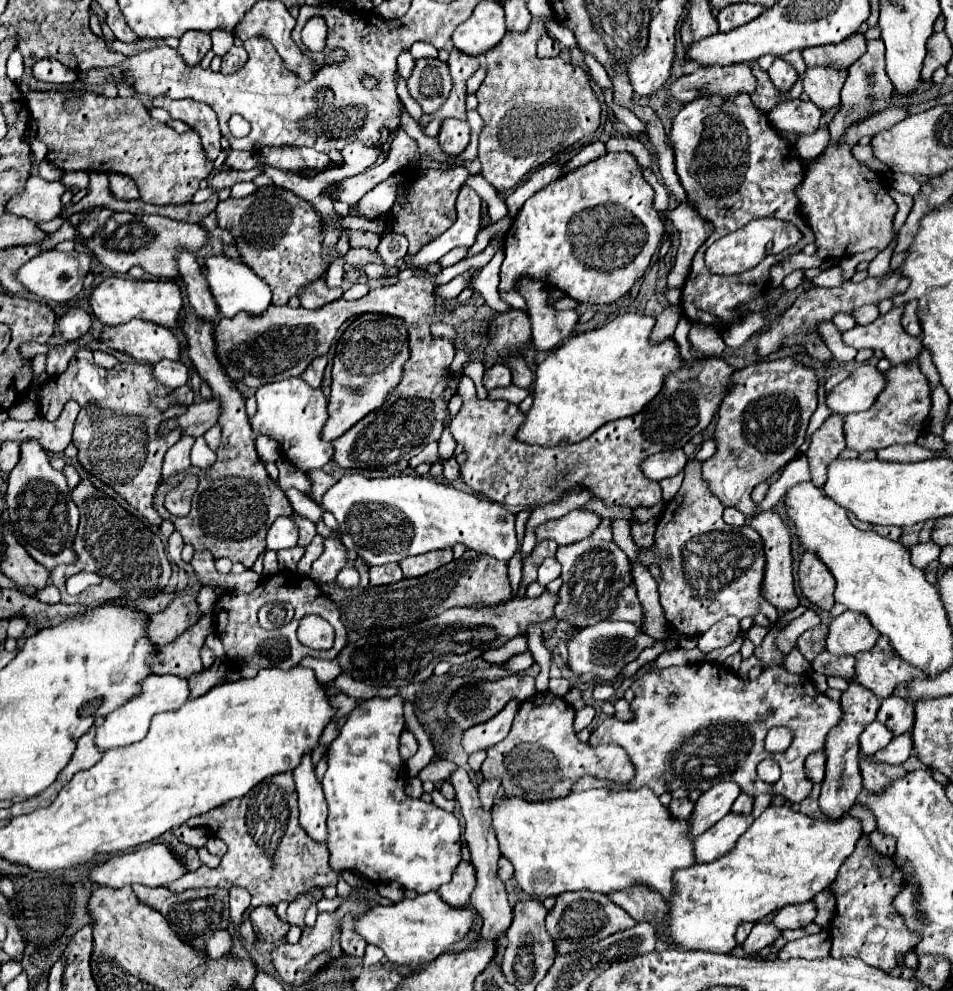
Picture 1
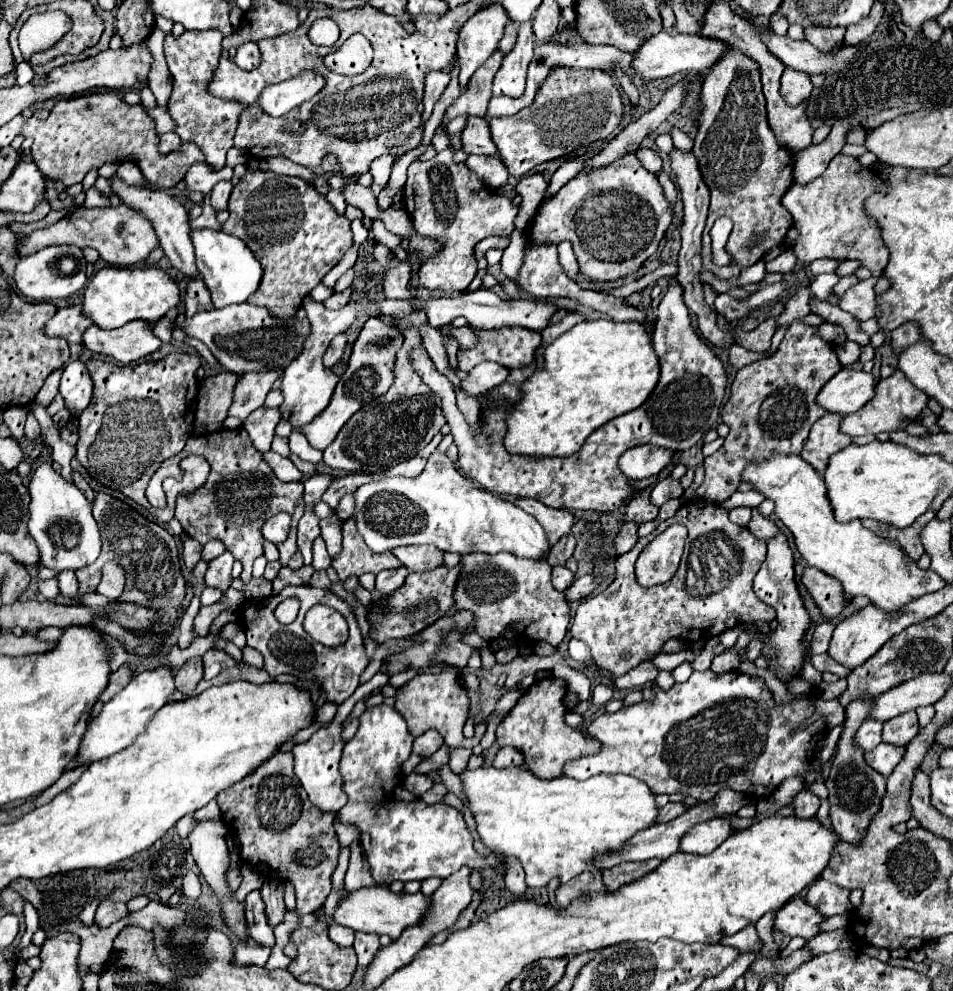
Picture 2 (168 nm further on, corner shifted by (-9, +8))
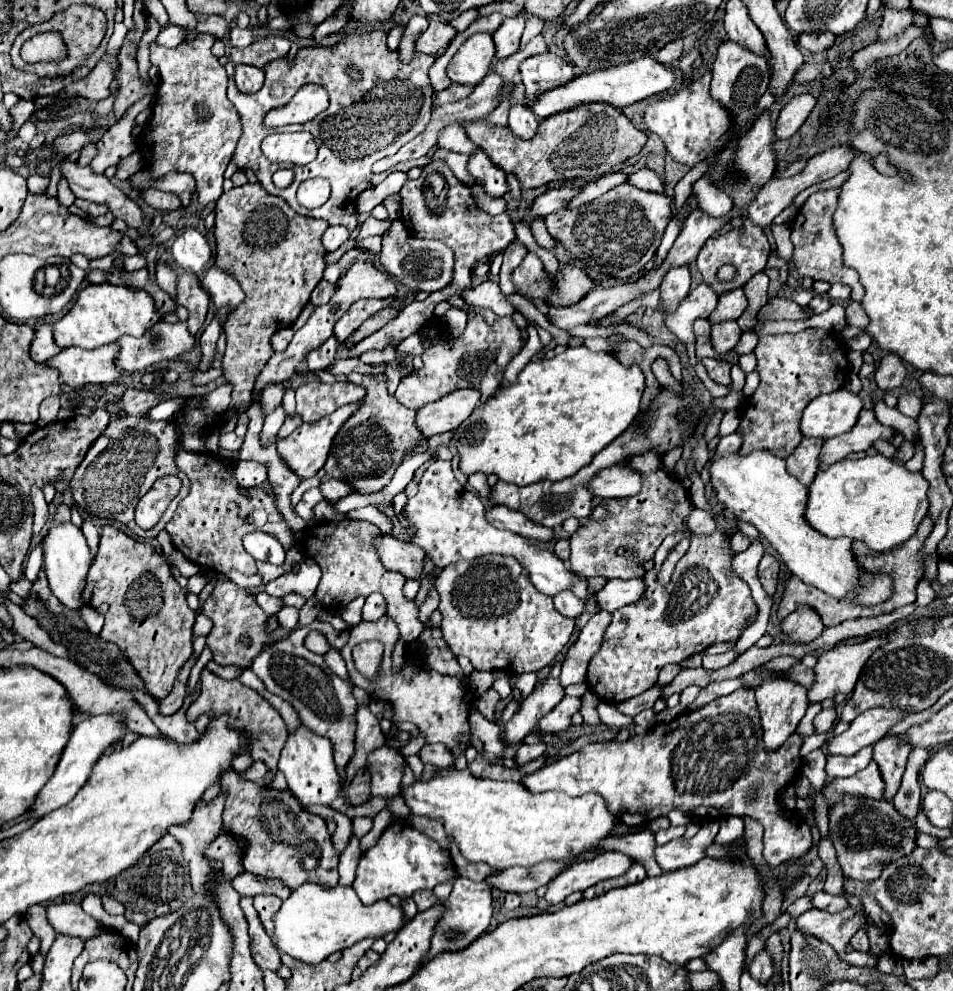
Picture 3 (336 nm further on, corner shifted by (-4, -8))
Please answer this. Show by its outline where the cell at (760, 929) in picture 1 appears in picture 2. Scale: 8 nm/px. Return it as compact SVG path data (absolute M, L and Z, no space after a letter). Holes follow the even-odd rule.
M795 896L795 900L789 900L775 916L775 930L789 934L789 936L801 936L805 940L815 938L821 934L821 922L825 920L823 914L819 914L817 908L811 908L811 904L805 902L805 898Z

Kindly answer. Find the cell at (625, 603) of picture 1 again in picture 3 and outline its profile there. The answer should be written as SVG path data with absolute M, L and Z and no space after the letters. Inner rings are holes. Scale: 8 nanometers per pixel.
M686 530L680 536L670 534L658 546L653 557L654 567L642 578L646 584L642 598L612 612L612 622L604 632L600 650L588 664L586 678L590 690L600 696L600 700L622 702L642 694L656 684L662 666L680 664L682 660L704 652L710 644L738 640L746 622L758 614L748 584L732 572L736 554L730 548L730 538L720 530L710 536L698 536ZM680 536L690 540L690 548L676 564L670 584L658 586L657 571L666 554L680 542Z

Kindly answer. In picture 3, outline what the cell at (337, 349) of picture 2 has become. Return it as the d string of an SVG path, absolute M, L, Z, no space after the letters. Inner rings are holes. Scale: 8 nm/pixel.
M332 336L330 340L326 340L320 348L312 350L312 352L308 354L308 358L306 358L306 362L308 362L308 372L314 374L314 372L318 372L318 370L328 370L328 368L334 364L334 360L336 360L336 350L338 350L338 340L336 340L336 336Z

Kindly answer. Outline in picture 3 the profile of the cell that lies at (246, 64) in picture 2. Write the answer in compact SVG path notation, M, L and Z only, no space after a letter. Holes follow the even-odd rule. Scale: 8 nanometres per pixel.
M238 64L234 72L234 80L240 92L258 92L264 84L264 72L248 64Z

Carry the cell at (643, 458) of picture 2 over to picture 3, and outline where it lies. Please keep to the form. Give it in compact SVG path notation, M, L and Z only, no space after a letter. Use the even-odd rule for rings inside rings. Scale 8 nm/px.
M630 464L610 466L594 476L590 490L598 498L626 498L642 490L642 474Z

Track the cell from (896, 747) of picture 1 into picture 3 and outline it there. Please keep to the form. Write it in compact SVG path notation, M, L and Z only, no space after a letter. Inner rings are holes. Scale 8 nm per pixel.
M872 760L864 770L860 770L854 776L848 778L836 778L830 786L824 788L824 796L828 804L834 804L840 800L842 794L858 794L858 796L868 796L874 800L880 800L884 796L884 780L880 776L878 764Z

